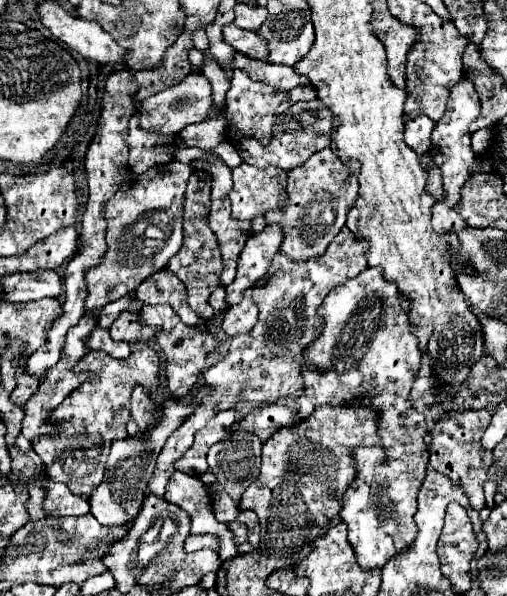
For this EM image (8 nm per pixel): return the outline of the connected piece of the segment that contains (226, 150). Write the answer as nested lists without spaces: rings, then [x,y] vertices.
[[[221,141],[215,149],[213,149],[213,155],[221,155],[223,163],[227,163],[231,169],[239,167],[243,163],[243,159],[239,157],[239,153],[235,151],[235,147],[229,143],[229,141]]]

